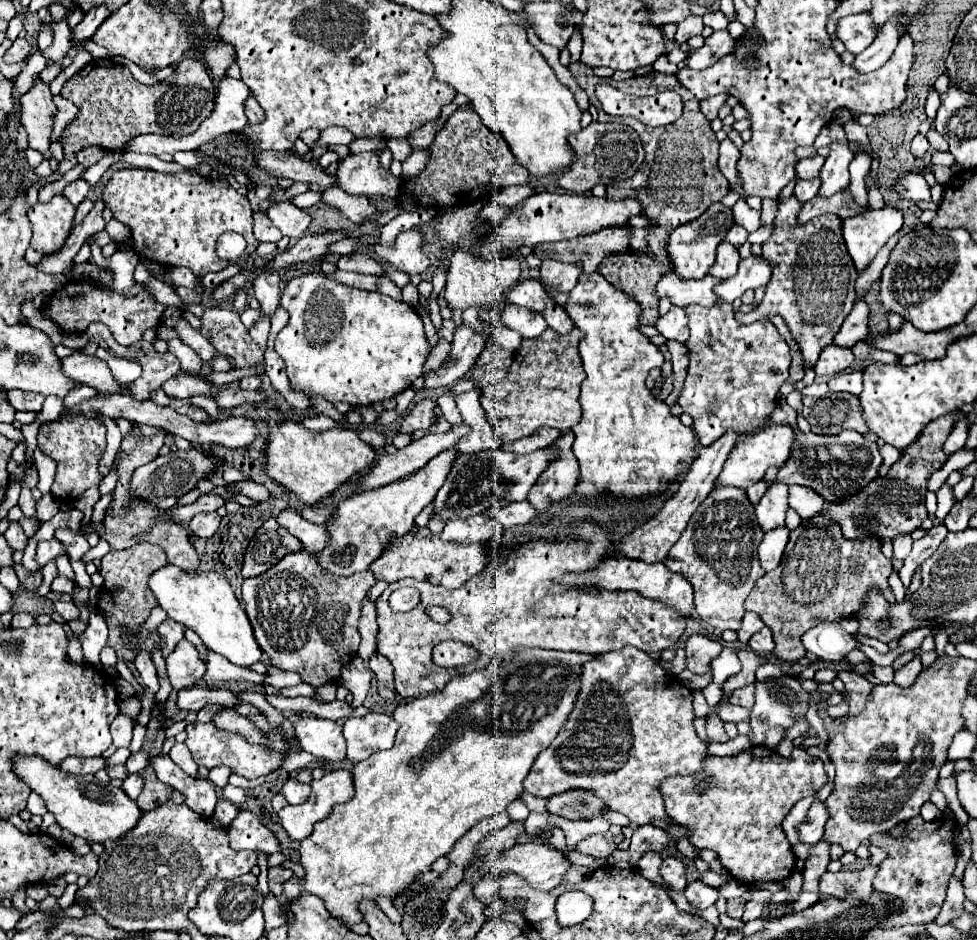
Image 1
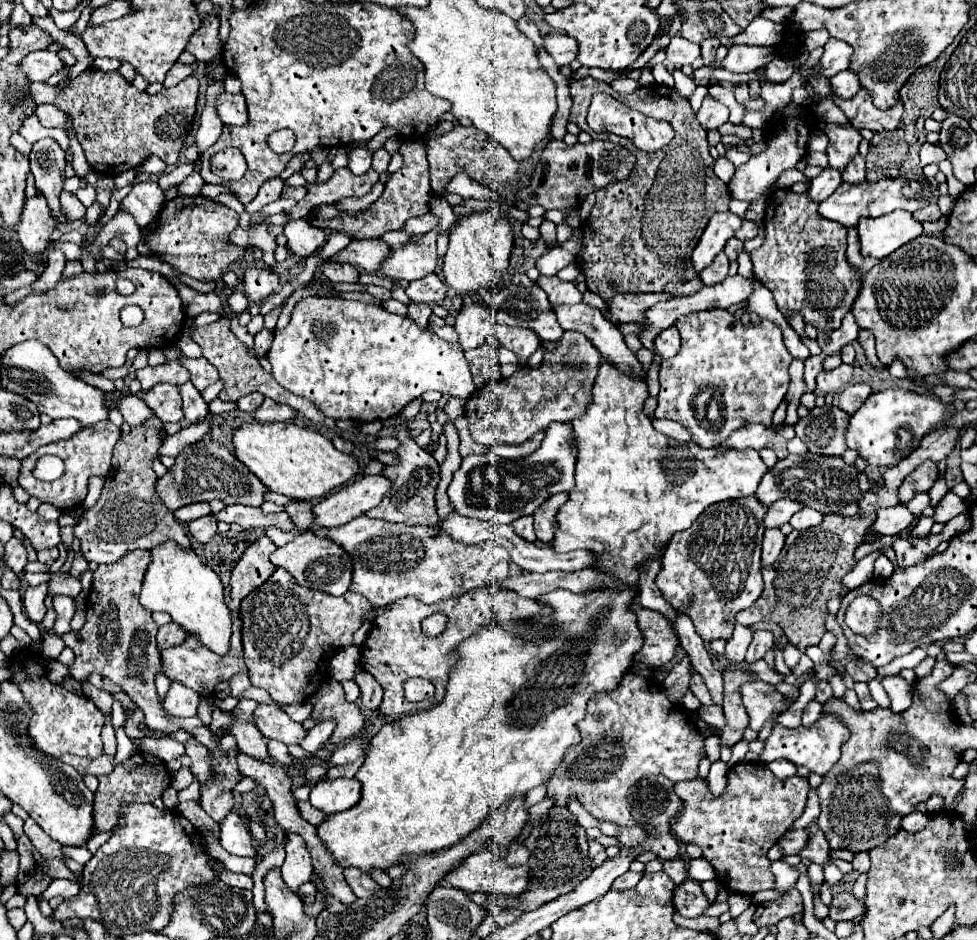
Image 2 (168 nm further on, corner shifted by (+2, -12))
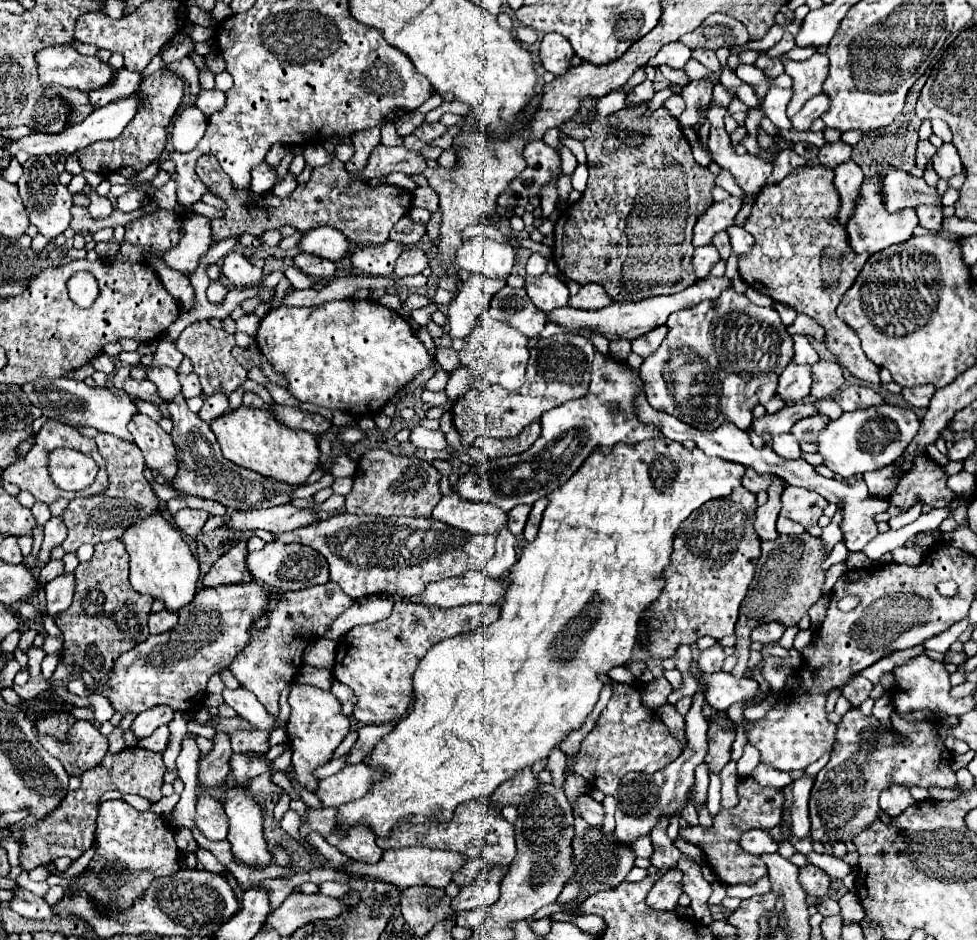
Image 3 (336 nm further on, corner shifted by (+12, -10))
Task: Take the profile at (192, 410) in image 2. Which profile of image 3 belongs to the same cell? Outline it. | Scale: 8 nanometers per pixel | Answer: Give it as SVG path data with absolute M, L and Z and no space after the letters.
M152 367L148 371L148 379L158 387L158 395L168 401L174 395L180 393L180 383L178 383L178 373L170 367Z

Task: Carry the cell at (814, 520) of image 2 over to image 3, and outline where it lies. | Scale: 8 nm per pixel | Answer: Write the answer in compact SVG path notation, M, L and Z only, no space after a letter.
M778 517L776 527L778 527L780 535L802 535L804 533L802 525L796 525L794 521L788 521L786 517Z

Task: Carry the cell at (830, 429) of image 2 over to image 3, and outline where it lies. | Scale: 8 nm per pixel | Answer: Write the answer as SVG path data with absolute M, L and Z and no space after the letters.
M812 415L812 417L806 417L806 419L800 419L794 427L792 427L792 433L798 437L800 441L800 449L804 453L816 453L816 439L818 439L818 433L820 429L824 429L824 425L828 423L830 419L826 415Z

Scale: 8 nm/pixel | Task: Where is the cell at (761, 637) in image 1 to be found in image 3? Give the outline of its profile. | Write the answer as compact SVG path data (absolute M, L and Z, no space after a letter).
M772 621L772 623L764 623L764 625L758 625L754 631L752 631L752 641L760 641L760 643L774 643L774 641L778 641L780 637L782 637L782 633L784 633L784 625L782 623L776 623L776 621Z

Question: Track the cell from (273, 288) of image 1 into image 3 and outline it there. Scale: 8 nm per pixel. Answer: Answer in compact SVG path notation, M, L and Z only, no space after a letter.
M230 251L222 261L222 275L236 287L258 285L262 281L262 269L254 267L244 255Z

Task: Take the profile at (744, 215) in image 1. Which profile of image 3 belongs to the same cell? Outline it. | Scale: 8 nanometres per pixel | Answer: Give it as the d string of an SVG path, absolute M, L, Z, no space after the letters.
M728 227L728 235L730 235L730 241L732 241L732 251L736 255L744 255L744 253L750 253L752 251L752 245L754 245L754 237L744 229L744 227Z

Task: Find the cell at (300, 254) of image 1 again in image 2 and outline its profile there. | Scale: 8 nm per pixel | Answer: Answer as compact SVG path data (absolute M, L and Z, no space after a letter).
M352 239L346 249L332 255L330 263L352 263L368 273L378 271L378 261L390 253L390 245L380 239Z

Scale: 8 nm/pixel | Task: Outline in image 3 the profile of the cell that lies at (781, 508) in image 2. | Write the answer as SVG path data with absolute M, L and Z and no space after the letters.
M786 487L784 497L782 497L780 515L792 521L798 521L808 531L808 527L818 523L826 505L828 501L822 495L818 495L816 491L808 491L802 487Z

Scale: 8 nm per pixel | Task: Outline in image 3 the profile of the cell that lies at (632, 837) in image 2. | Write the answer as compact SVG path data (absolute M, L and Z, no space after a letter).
M578 795L576 797L576 811L588 821L588 825L598 827L604 821L604 809L598 801L594 801L590 795Z

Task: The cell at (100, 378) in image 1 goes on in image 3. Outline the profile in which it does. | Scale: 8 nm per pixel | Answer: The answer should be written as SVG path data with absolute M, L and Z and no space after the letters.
M136 413L136 419L128 423L128 431L144 453L146 467L156 469L168 483L172 483L178 473L178 457L172 437L164 433L156 421L142 413Z

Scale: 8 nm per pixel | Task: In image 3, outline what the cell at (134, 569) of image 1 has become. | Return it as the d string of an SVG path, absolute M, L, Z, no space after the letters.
M120 539L98 543L90 561L80 563L74 571L76 593L72 605L54 617L64 635L64 661L80 663L96 681L104 683L104 673L120 653L144 641L148 633L148 613L152 597L132 589L128 579L128 553Z

